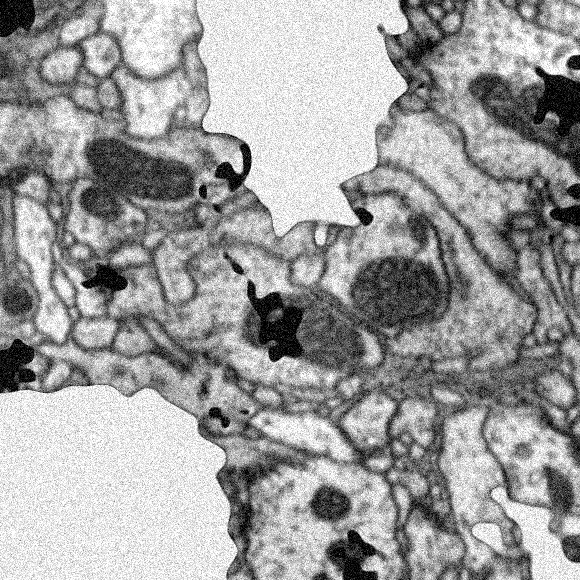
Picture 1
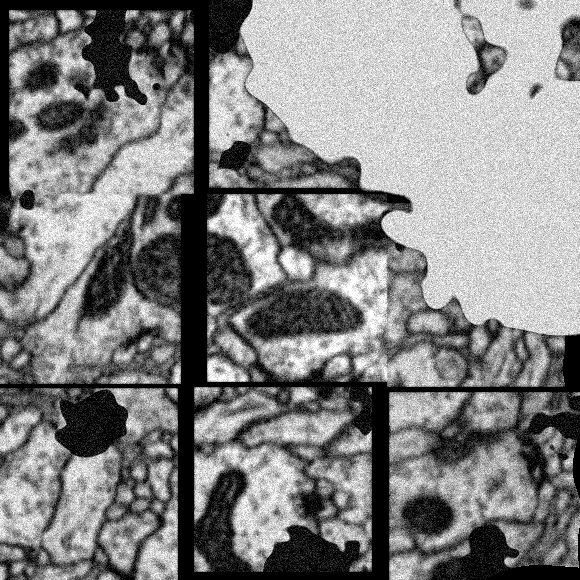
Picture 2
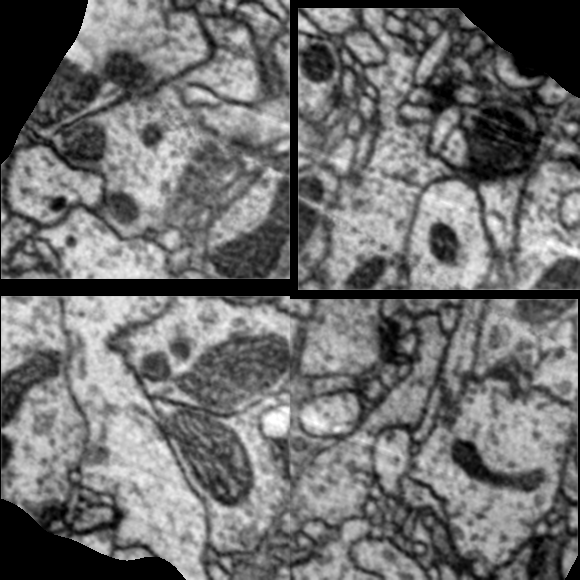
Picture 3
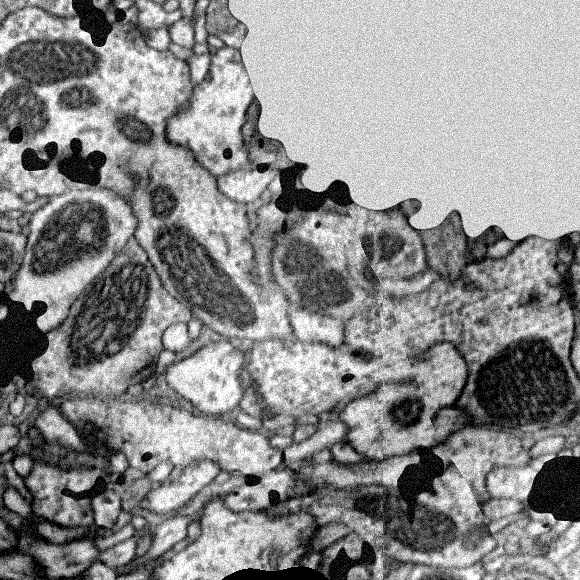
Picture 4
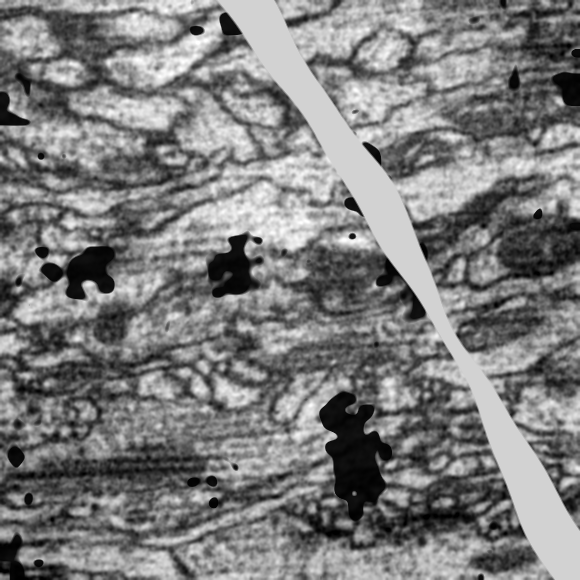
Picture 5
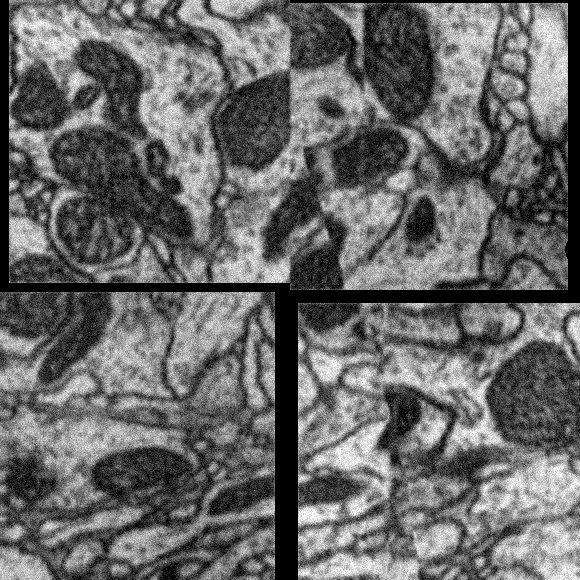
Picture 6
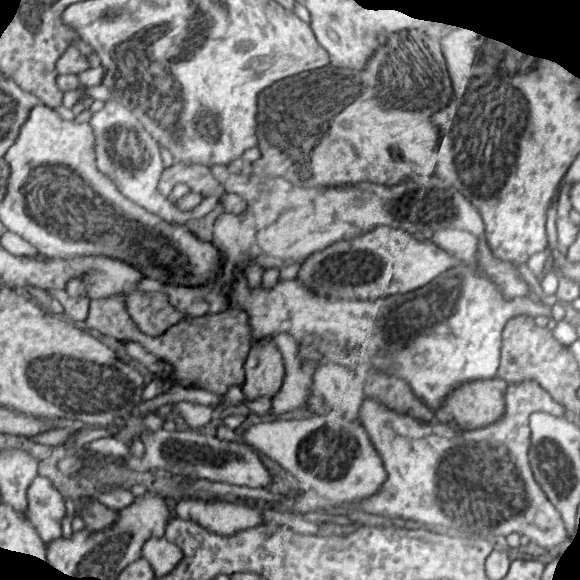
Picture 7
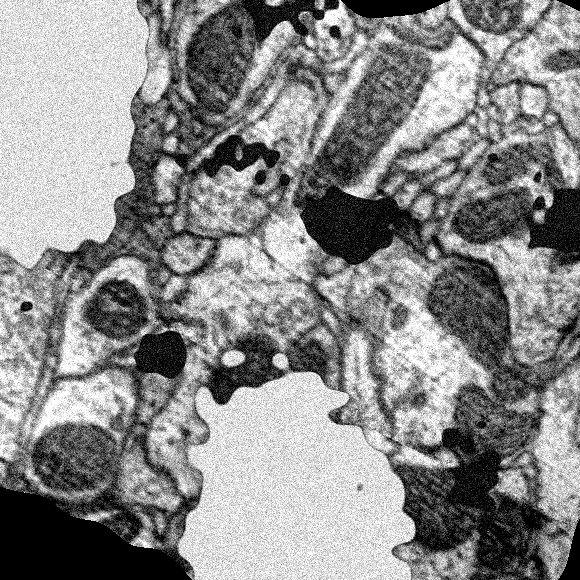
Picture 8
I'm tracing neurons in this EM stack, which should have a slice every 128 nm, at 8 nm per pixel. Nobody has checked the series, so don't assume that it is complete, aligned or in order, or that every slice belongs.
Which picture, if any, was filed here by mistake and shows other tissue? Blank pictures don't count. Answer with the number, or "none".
5

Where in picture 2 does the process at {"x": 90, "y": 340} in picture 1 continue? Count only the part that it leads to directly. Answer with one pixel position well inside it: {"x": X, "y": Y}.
{"x": 433, "y": 323}

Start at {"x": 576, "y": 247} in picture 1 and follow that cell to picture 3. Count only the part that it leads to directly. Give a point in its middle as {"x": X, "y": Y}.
{"x": 101, "y": 515}

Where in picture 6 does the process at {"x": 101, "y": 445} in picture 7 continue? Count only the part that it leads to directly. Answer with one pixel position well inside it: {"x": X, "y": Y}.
{"x": 184, "y": 511}

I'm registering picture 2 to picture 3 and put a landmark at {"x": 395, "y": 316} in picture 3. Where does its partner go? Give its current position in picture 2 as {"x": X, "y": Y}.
{"x": 340, "y": 375}

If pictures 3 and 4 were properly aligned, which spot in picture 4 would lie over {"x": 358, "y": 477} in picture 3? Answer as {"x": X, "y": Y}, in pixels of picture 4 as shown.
{"x": 170, "y": 448}

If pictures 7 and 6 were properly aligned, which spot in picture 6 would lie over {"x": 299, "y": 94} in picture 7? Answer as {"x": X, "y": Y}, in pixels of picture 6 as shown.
{"x": 239, "y": 110}

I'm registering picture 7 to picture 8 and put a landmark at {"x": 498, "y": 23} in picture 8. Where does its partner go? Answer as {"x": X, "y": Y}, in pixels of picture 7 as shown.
{"x": 7, "y": 106}

